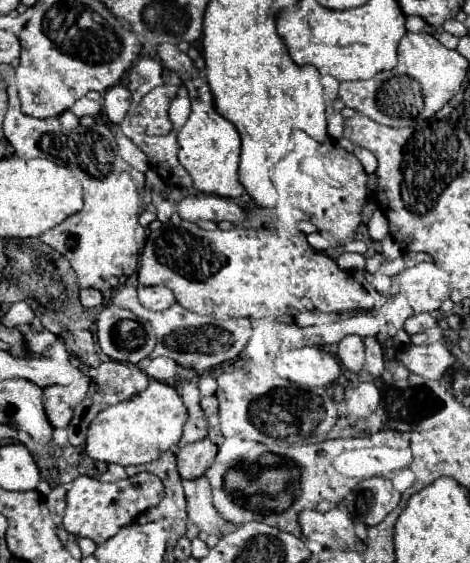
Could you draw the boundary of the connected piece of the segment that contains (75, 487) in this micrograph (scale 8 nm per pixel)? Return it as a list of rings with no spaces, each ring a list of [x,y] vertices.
[[[140,472],[130,480],[116,480],[112,484],[80,474],[70,484],[66,484],[66,498],[64,498],[66,508],[62,514],[64,528],[70,534],[90,538],[92,542],[106,542],[122,526],[130,524],[138,514],[156,506],[162,500],[162,496],[164,496],[162,482],[150,472]]]

